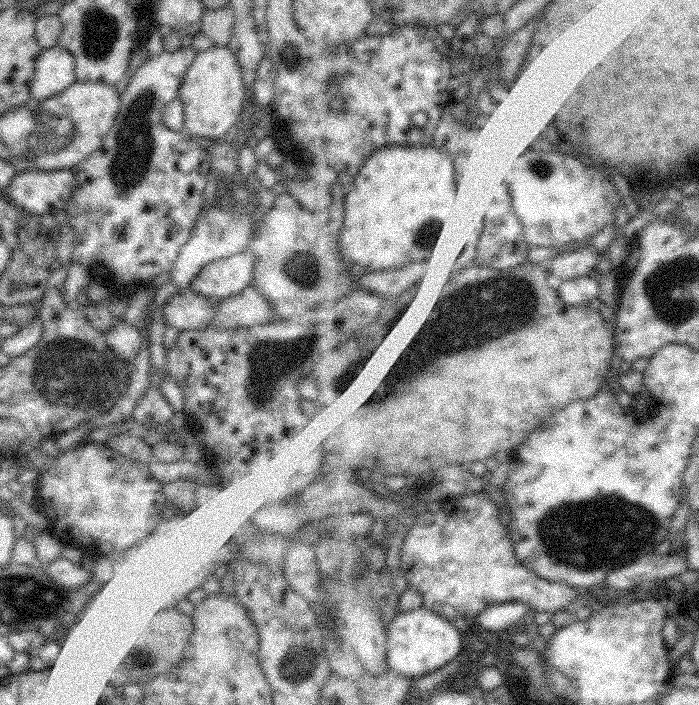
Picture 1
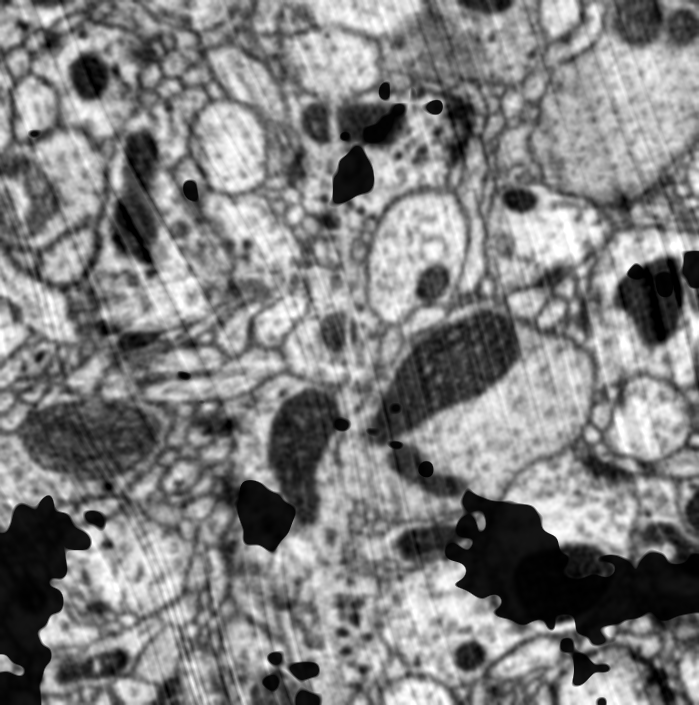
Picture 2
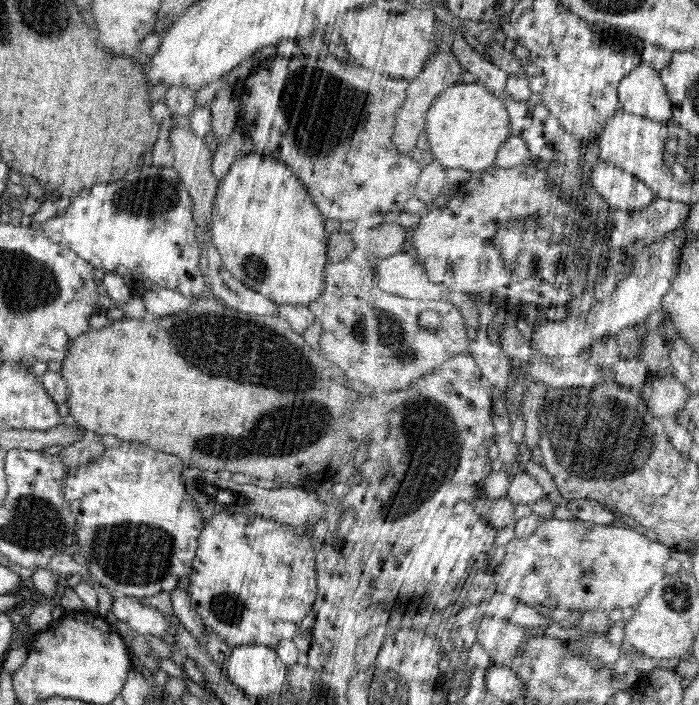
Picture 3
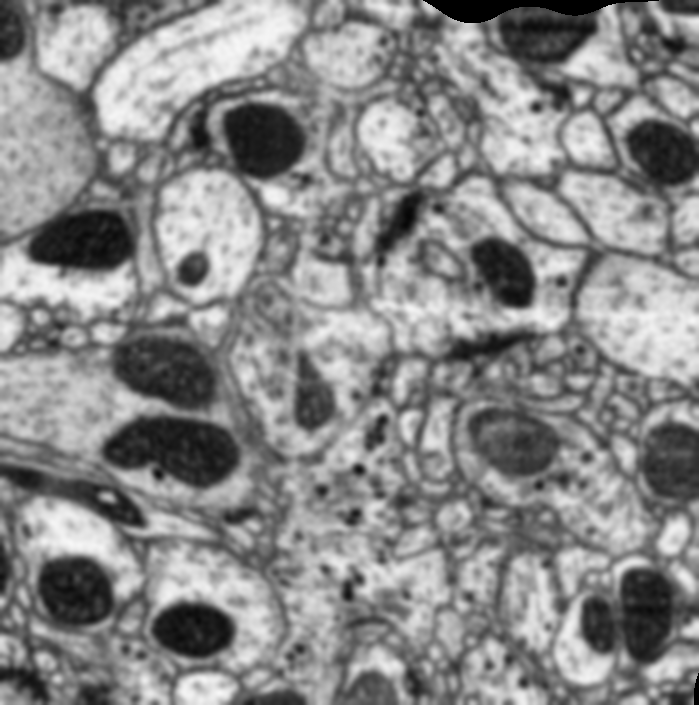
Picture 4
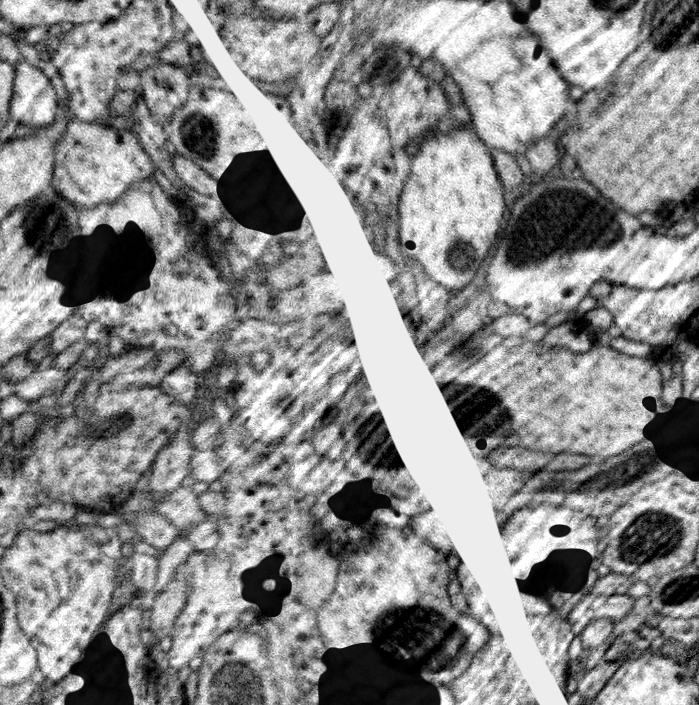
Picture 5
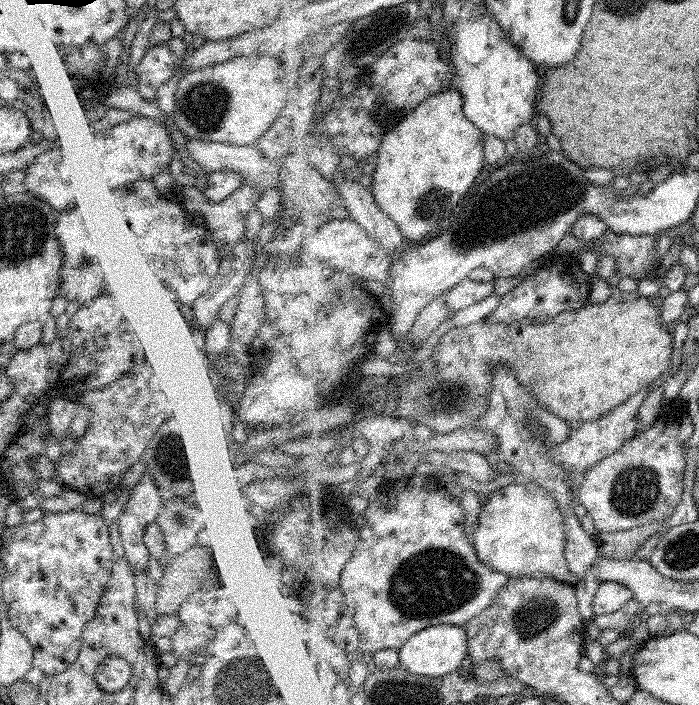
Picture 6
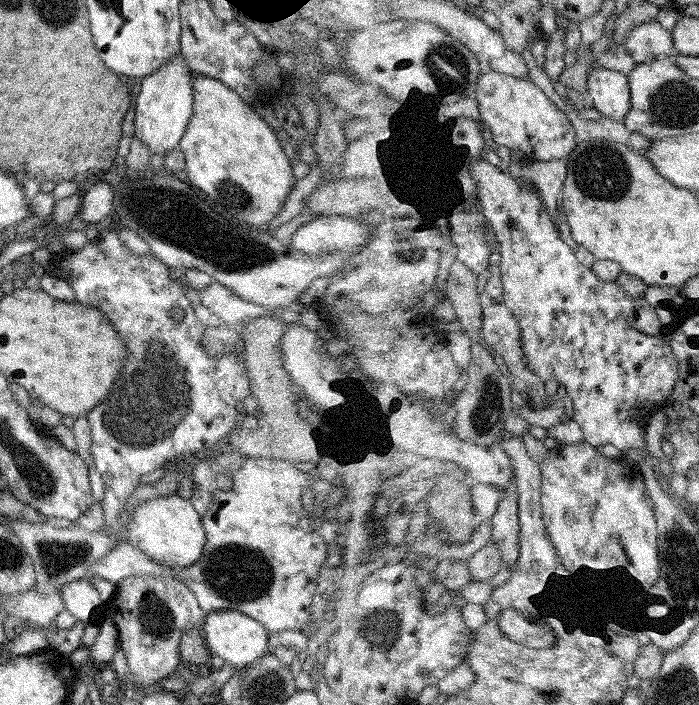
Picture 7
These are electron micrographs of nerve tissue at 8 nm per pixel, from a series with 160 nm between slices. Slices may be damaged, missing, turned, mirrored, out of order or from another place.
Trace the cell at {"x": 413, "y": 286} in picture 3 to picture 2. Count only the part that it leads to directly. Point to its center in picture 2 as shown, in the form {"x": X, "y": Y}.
{"x": 267, "y": 327}

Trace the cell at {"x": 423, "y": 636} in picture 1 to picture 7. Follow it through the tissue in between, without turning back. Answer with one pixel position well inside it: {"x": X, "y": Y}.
{"x": 239, "y": 640}

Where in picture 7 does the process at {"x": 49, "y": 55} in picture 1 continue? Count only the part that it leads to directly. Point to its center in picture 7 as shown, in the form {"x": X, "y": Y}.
{"x": 610, "y": 91}

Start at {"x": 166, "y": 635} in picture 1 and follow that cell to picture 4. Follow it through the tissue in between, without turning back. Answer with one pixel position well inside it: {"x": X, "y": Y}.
{"x": 451, "y": 628}

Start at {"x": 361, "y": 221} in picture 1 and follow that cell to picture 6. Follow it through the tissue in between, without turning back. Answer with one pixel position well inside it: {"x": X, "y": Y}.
{"x": 426, "y": 162}

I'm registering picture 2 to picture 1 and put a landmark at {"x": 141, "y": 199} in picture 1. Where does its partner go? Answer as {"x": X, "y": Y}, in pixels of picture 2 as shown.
{"x": 160, "y": 268}

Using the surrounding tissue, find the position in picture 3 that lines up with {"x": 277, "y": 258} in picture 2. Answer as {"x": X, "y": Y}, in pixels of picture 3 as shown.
{"x": 444, "y": 242}

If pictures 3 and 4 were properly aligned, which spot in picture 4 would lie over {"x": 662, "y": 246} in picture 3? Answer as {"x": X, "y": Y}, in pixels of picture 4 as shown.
{"x": 606, "y": 291}

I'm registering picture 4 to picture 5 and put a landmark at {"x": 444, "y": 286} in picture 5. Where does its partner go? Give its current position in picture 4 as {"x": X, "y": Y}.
{"x": 202, "y": 291}

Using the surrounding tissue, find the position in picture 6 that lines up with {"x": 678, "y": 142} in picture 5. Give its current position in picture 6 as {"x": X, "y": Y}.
{"x": 635, "y": 98}

